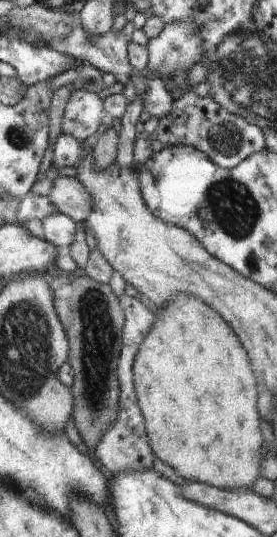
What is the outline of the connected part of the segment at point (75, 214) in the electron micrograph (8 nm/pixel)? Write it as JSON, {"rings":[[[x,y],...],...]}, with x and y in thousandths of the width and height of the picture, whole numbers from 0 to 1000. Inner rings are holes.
{"rings":[[[206,330],[173,367],[209,395],[242,400],[271,417],[307,413],[339,389],[329,363],[274,331]]]}

